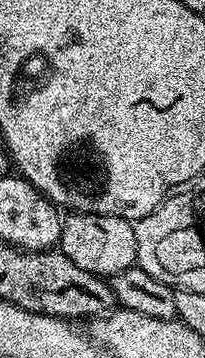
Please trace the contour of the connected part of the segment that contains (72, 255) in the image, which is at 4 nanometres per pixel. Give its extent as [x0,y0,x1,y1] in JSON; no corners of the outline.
[58,212,136,278]

